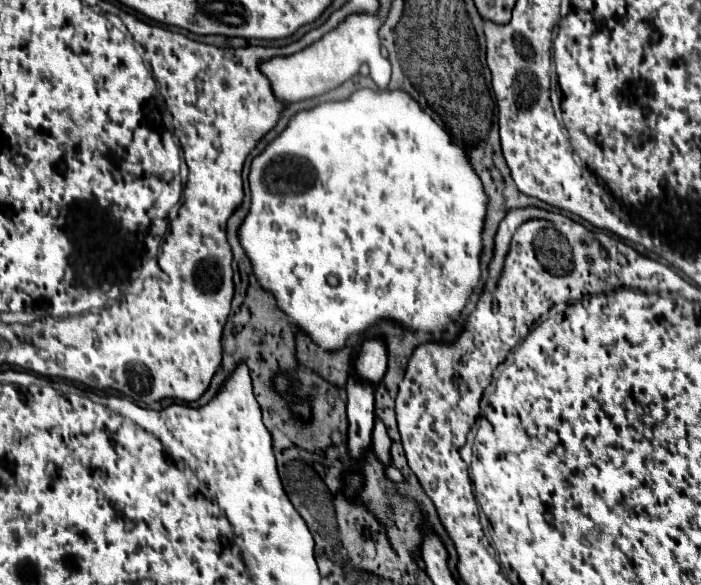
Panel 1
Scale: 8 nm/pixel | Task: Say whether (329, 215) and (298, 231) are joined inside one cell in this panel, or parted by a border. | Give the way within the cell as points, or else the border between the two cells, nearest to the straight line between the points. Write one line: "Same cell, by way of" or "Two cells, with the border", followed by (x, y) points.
Same cell, by way of (322, 240)

